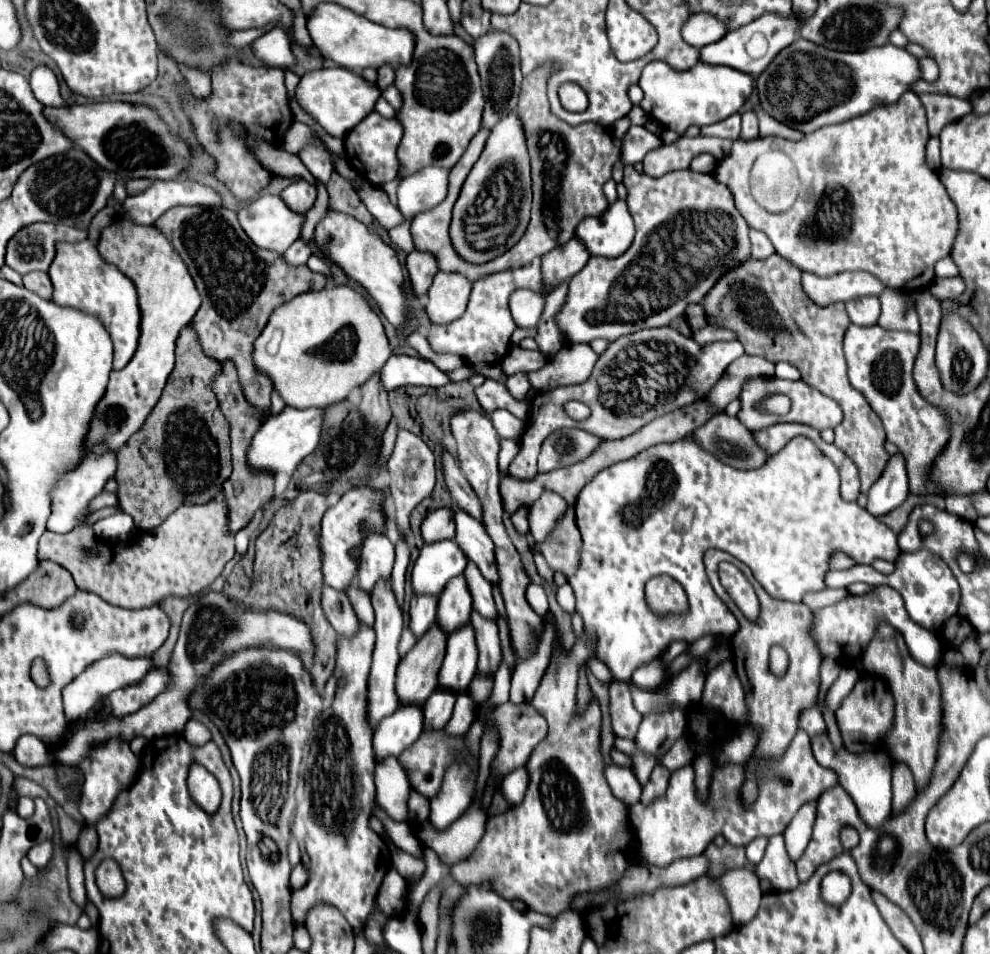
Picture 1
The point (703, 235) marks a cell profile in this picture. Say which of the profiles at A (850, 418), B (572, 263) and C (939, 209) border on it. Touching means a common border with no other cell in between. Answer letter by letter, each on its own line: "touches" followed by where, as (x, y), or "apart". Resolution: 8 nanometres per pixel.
A: touches (722, 275)
B: touches (580, 269)
C: touches (733, 199)

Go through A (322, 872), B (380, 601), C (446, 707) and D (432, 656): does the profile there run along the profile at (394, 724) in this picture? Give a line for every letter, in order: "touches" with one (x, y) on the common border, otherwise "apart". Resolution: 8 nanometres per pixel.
A: touches (372, 745)
B: touches (387, 715)
C: touches (423, 716)
D: touches (411, 702)

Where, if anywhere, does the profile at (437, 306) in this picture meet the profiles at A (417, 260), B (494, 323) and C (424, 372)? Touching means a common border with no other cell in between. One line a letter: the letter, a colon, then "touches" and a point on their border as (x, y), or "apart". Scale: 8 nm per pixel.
A: touches (430, 283)
B: touches (462, 313)
C: apart

